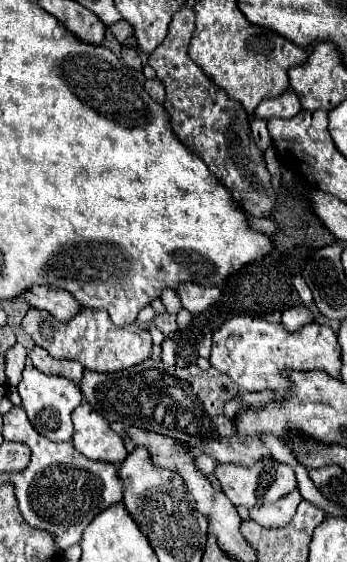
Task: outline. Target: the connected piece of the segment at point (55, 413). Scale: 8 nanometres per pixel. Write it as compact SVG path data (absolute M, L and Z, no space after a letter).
M25 367L23 369L23 379L17 385L17 391L23 399L23 407L27 411L29 423L39 435L45 435L49 441L71 441L73 435L73 423L71 423L71 413L75 407L81 405L83 395L77 383L53 375L45 375L35 367Z

